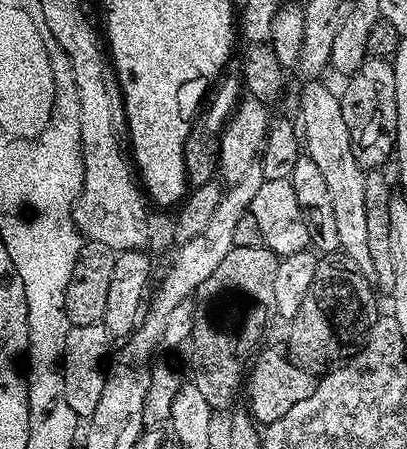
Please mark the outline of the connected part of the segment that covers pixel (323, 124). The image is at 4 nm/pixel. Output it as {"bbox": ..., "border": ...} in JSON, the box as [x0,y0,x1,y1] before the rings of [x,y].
{"bbox":[298,78,375,279],"border":[[[312,78],[298,92],[298,112],[302,114],[302,138],[306,154],[312,158],[332,194],[335,207],[336,230],[339,231],[340,250],[357,264],[367,279],[373,279],[375,267],[368,247],[368,225],[365,223],[365,169],[356,162],[352,142],[345,125],[341,99],[323,81]]]}

